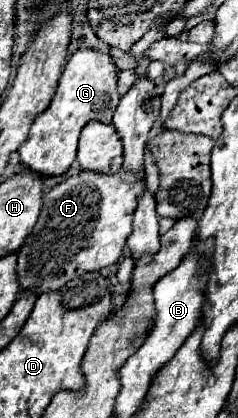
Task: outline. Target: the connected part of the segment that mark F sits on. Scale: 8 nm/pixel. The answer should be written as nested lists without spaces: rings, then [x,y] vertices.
[[[122,169],[114,175],[80,171],[52,187],[44,195],[38,223],[18,251],[16,273],[20,287],[42,295],[58,291],[74,277],[114,265],[132,233],[136,199],[142,187],[144,183],[136,175]]]

